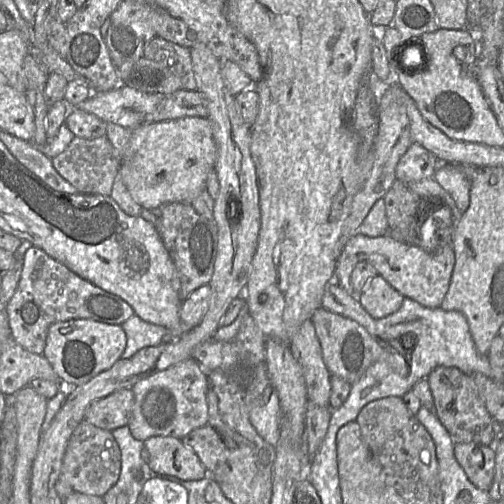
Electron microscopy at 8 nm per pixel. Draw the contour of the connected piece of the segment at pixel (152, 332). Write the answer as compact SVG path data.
M134 314L121 324L127 336L122 359L132 357L137 351L150 346L158 346L166 341L167 329L161 325L142 320Z

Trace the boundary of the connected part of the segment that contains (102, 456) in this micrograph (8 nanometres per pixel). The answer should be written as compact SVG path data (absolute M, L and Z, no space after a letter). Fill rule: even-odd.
M83 420L69 439L55 489L61 499L73 493L103 497L116 484L120 473L121 450L112 432Z

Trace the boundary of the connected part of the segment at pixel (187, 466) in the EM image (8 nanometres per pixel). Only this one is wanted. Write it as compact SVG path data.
M154 436L144 441L148 454L147 463L152 471L174 476L183 481L203 479L207 470L197 454L181 439L170 436Z

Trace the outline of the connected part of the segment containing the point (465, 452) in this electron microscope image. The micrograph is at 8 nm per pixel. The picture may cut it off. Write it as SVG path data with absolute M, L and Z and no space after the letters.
M475 442L454 443L454 455L468 479L480 490L487 492L495 475L493 446Z

